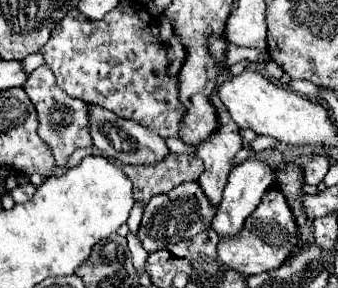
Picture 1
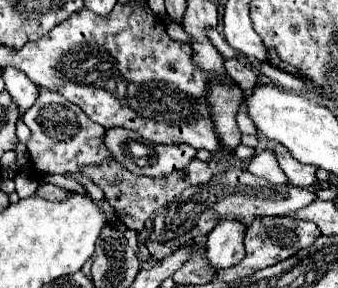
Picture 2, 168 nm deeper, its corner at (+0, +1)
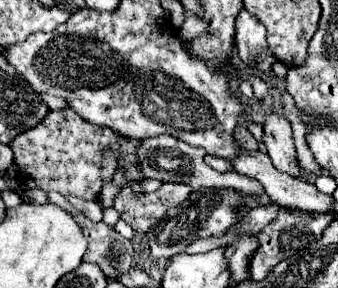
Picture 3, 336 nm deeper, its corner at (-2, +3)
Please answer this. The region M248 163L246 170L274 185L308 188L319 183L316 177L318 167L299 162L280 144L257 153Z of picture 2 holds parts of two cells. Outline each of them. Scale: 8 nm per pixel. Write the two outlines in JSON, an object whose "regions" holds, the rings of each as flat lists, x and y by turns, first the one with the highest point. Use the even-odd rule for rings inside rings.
{"regions":[[[274,144,272,149,275,151,279,167,284,171,289,184,308,188,319,183,316,177,318,167,299,162,283,145]],[[272,147,257,153,255,157,248,160,248,163,246,170,253,173,253,175,263,177,274,185,285,186,289,184,284,171,279,167,278,159,276,159,276,154]]]}

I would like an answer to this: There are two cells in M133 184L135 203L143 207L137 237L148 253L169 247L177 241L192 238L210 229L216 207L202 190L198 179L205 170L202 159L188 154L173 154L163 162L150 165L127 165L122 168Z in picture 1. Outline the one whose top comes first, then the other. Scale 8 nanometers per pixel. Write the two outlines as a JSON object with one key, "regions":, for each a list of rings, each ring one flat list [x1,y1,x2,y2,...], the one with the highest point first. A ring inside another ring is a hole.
{"regions":[[[173,154,163,162,150,165,127,165,122,168,133,184,135,203,147,206,153,196,170,193,186,182,198,181,205,170,202,159,188,154]],[[198,181,179,184,170,193,153,196,149,204,143,207,137,237,148,253,154,253,169,247,172,243,192,238,210,229,210,221,214,218,215,212,216,207,210,203]]]}

